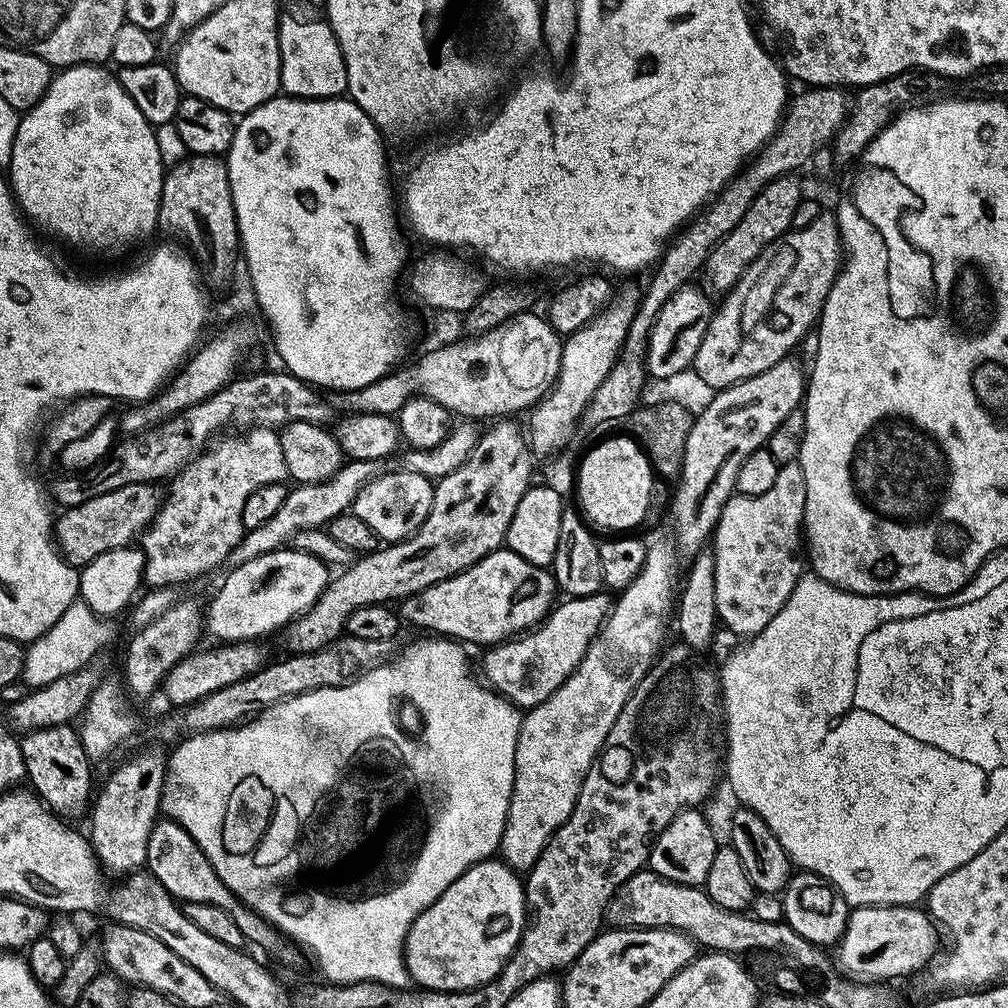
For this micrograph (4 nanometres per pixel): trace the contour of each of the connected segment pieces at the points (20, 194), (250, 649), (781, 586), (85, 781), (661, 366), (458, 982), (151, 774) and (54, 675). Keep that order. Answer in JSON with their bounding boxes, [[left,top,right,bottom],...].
[[6,64,166,252],[162,642,266,706],[714,462,806,638],[19,724,94,818],[644,286,714,380],[404,858,526,992],[90,748,168,878],[23,600,114,688]]

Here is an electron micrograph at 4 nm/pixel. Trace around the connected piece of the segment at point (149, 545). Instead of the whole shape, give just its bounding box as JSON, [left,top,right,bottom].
[138,426,289,589]

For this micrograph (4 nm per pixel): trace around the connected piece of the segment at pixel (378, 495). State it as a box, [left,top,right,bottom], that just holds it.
[354,470,433,542]

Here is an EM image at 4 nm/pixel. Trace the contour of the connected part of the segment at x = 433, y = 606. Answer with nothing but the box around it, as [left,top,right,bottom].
[398,546,557,646]

